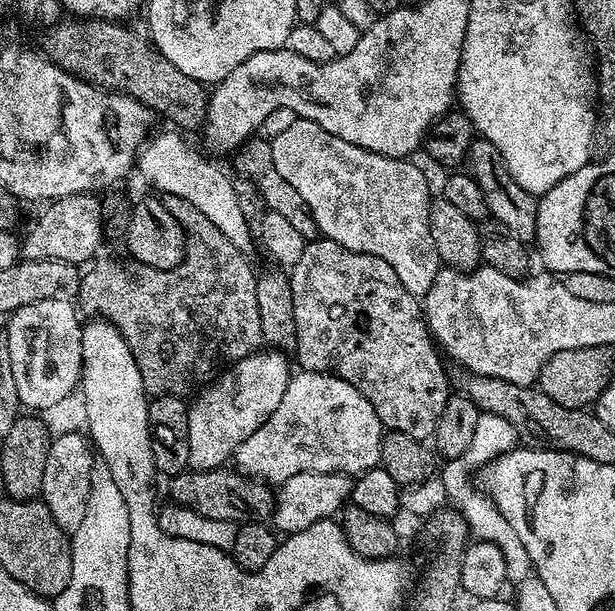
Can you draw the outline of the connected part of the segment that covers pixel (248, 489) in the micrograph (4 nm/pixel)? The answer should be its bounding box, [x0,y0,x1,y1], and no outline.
[170,467,275,524]

